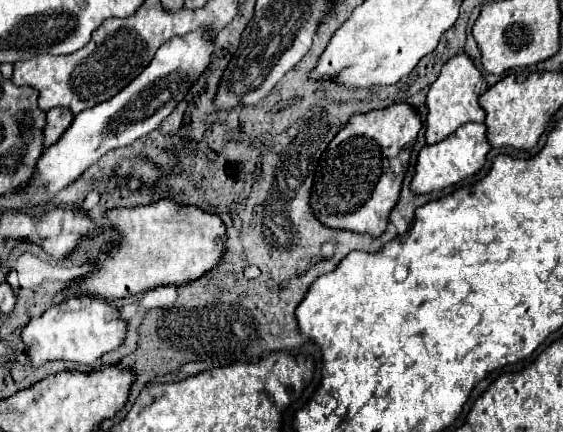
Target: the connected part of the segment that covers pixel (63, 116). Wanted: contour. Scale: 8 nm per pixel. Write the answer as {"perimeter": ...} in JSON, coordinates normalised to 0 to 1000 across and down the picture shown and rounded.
{"perimeter":[[[99,248],[89,252],[82,266],[82,294],[78,294],[78,340],[89,340],[92,331],[99,331],[107,322],[107,313],[121,299],[121,289],[128,285],[131,266],[124,266],[124,257]]]}

